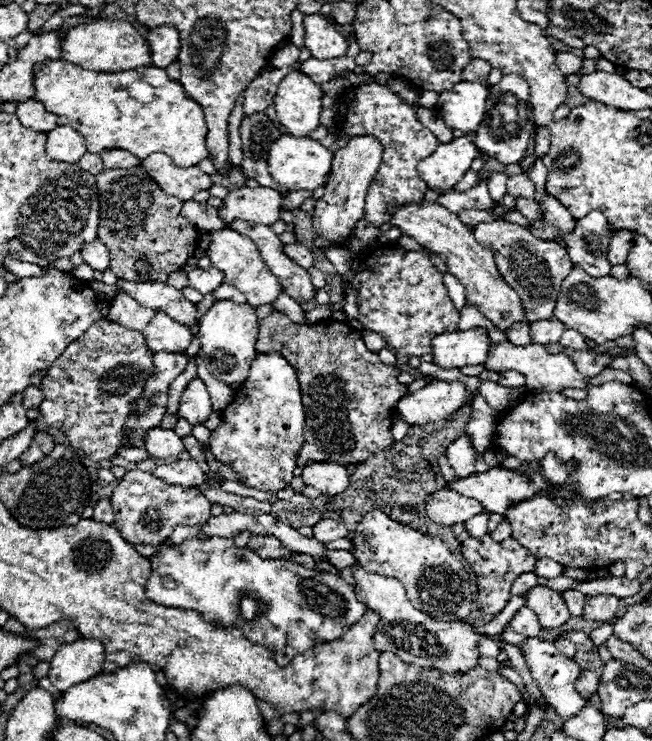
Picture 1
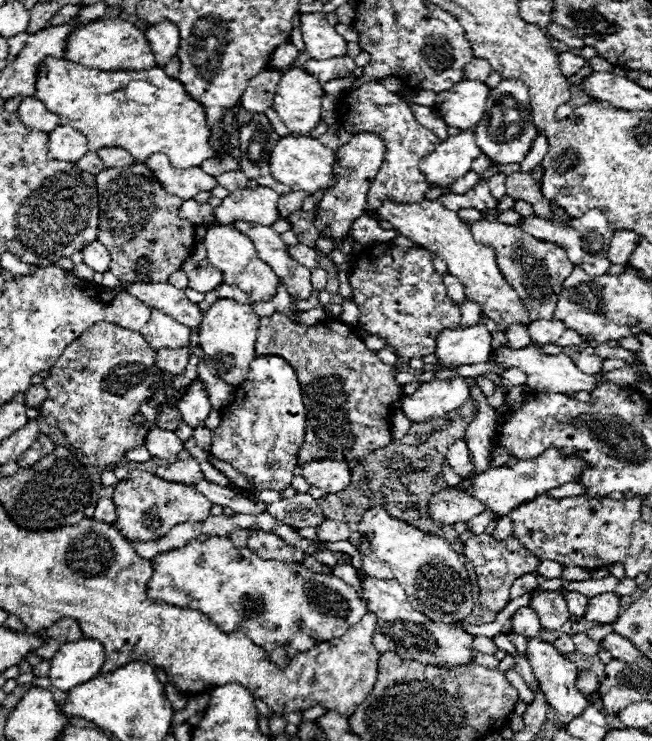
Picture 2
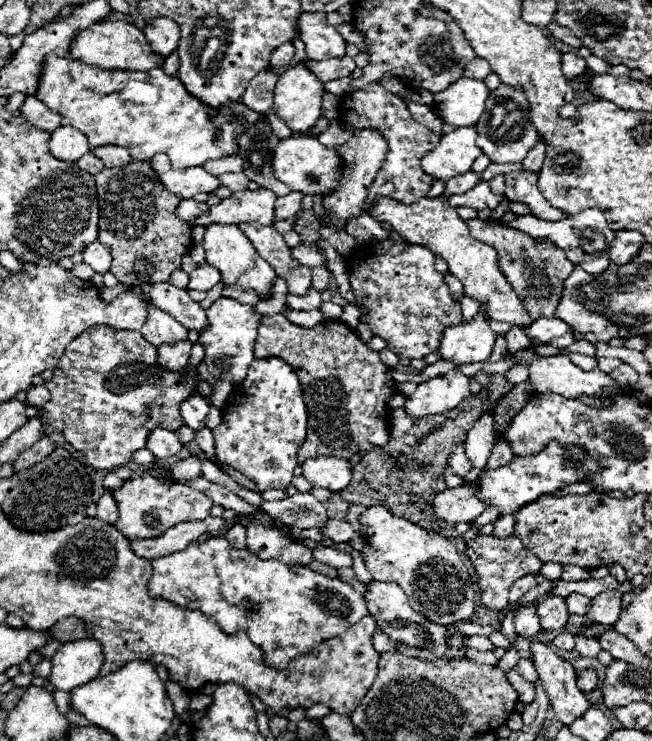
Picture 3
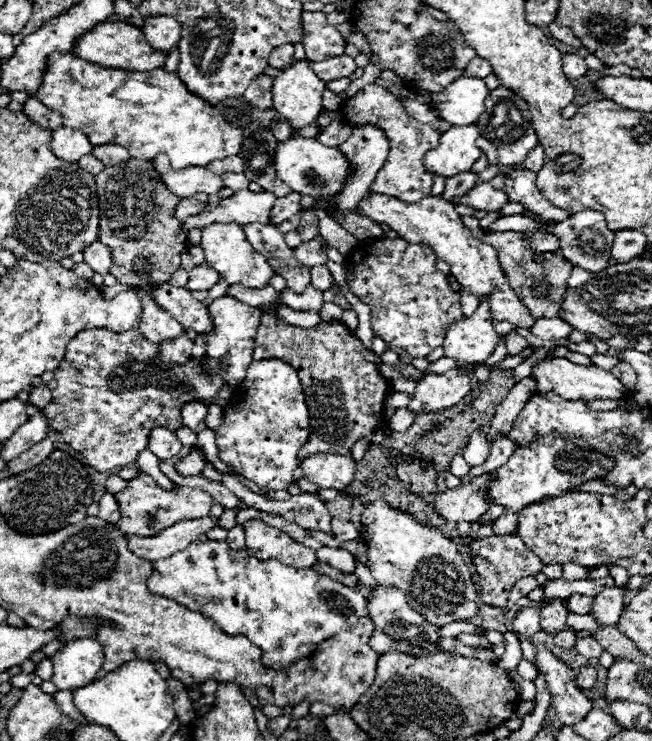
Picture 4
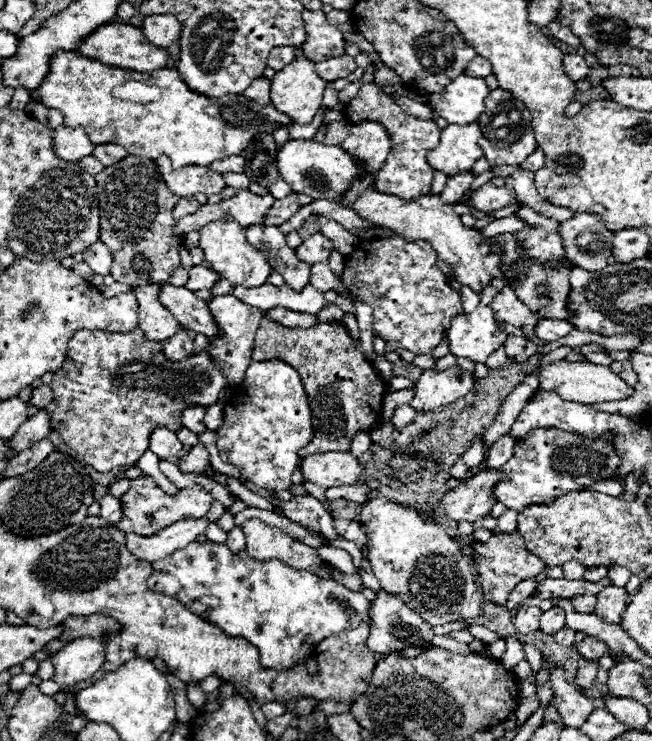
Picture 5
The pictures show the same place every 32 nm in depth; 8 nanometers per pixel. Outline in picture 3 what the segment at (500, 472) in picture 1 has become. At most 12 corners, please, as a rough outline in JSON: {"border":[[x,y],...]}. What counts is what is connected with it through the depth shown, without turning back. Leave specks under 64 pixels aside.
{"border":[[578,446],[482,472],[476,496],[500,514],[598,472]]}

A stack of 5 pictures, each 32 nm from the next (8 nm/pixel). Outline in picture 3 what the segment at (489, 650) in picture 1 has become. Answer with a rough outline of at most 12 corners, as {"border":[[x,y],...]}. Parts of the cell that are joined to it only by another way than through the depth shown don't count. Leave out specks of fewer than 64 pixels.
{"border":[[467,636],[465,644],[480,652],[492,652],[494,644],[486,636]]}

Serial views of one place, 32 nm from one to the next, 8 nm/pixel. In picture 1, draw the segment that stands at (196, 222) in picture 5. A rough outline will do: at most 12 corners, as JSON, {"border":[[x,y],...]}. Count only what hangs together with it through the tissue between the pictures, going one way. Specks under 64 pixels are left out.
{"border":[[272,188],[230,190],[218,212],[270,226],[280,220],[280,194]]}

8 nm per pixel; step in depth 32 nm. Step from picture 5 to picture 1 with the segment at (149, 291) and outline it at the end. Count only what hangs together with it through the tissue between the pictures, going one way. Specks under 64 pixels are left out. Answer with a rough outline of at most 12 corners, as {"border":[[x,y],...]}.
{"border":[[164,312],[140,330],[150,352],[182,352],[192,330]]}

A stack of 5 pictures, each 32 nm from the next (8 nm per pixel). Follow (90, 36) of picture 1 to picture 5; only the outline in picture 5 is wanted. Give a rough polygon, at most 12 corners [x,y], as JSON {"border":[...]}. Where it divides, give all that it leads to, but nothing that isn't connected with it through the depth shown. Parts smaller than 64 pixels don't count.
{"border":[[98,26],[78,52],[124,70],[164,68],[168,52],[140,28]]}

